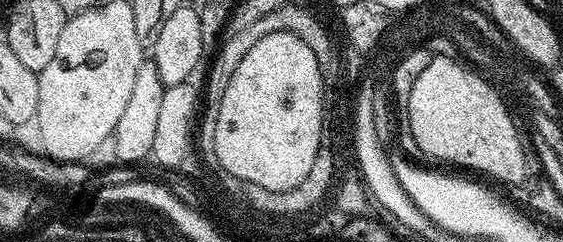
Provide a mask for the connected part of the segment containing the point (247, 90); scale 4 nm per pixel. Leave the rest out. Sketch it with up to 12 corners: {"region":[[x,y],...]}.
{"region":[[257,40],[221,99],[218,169],[300,182],[322,138],[317,56]]}

